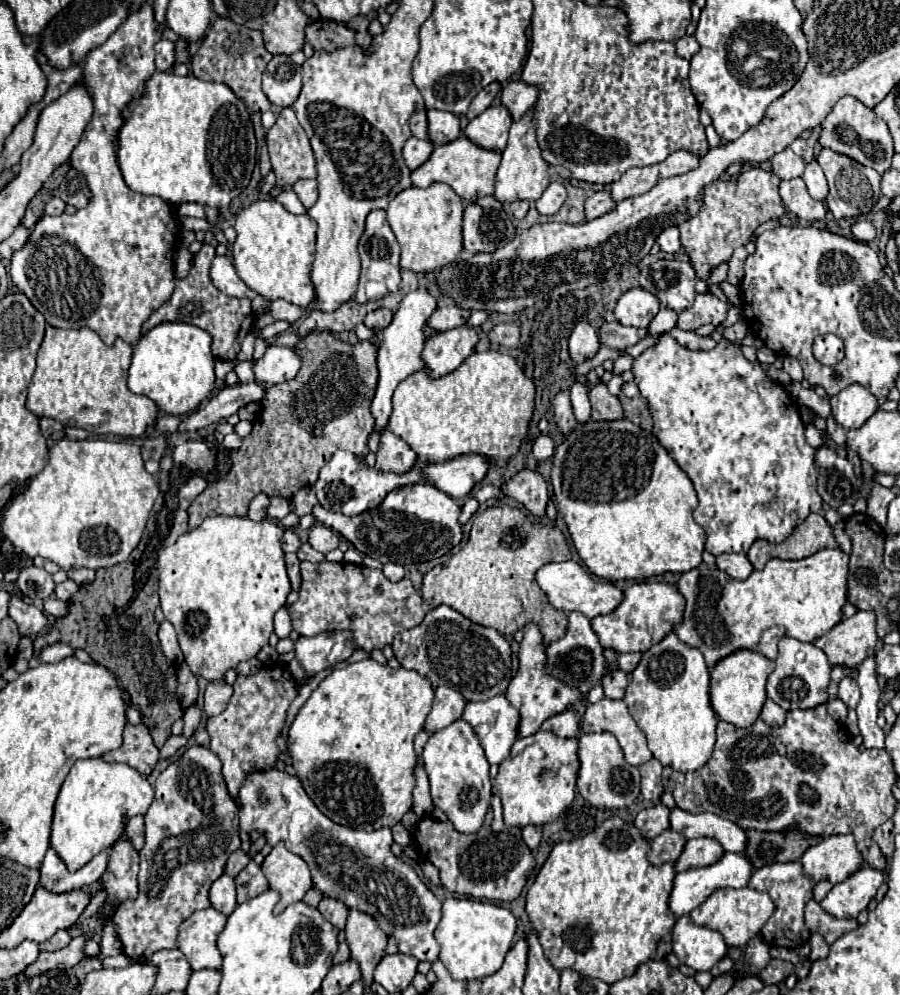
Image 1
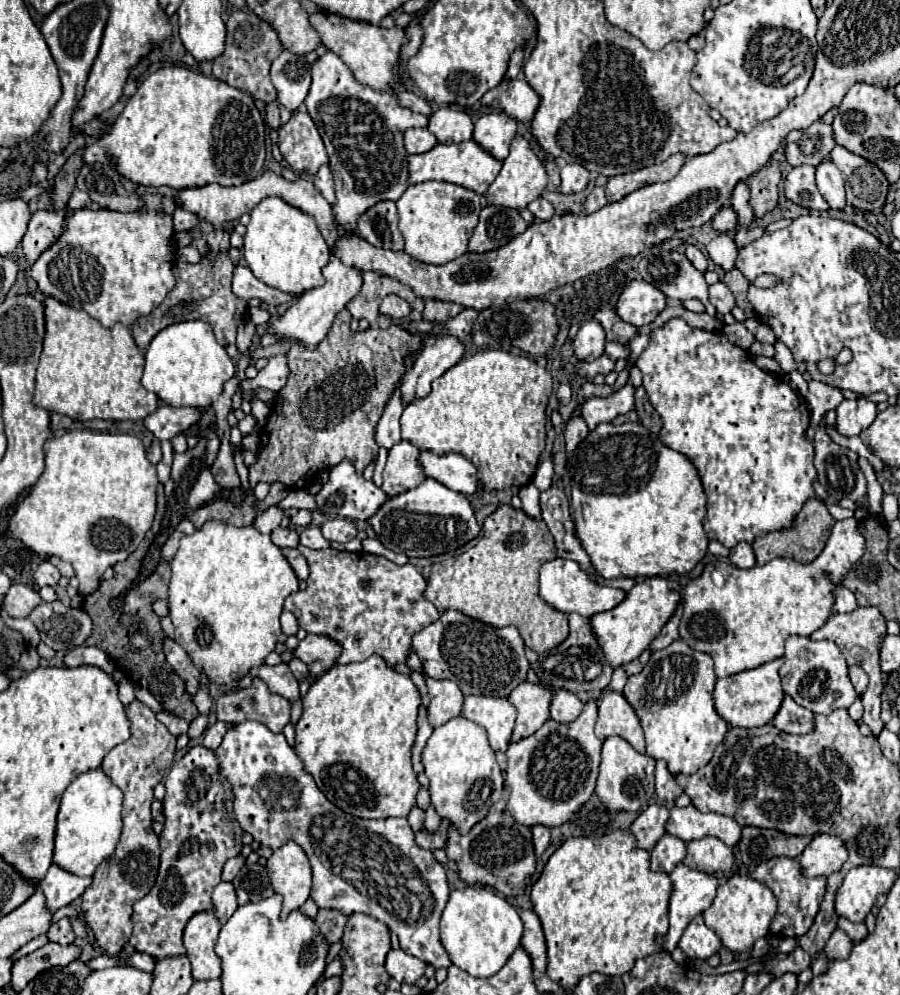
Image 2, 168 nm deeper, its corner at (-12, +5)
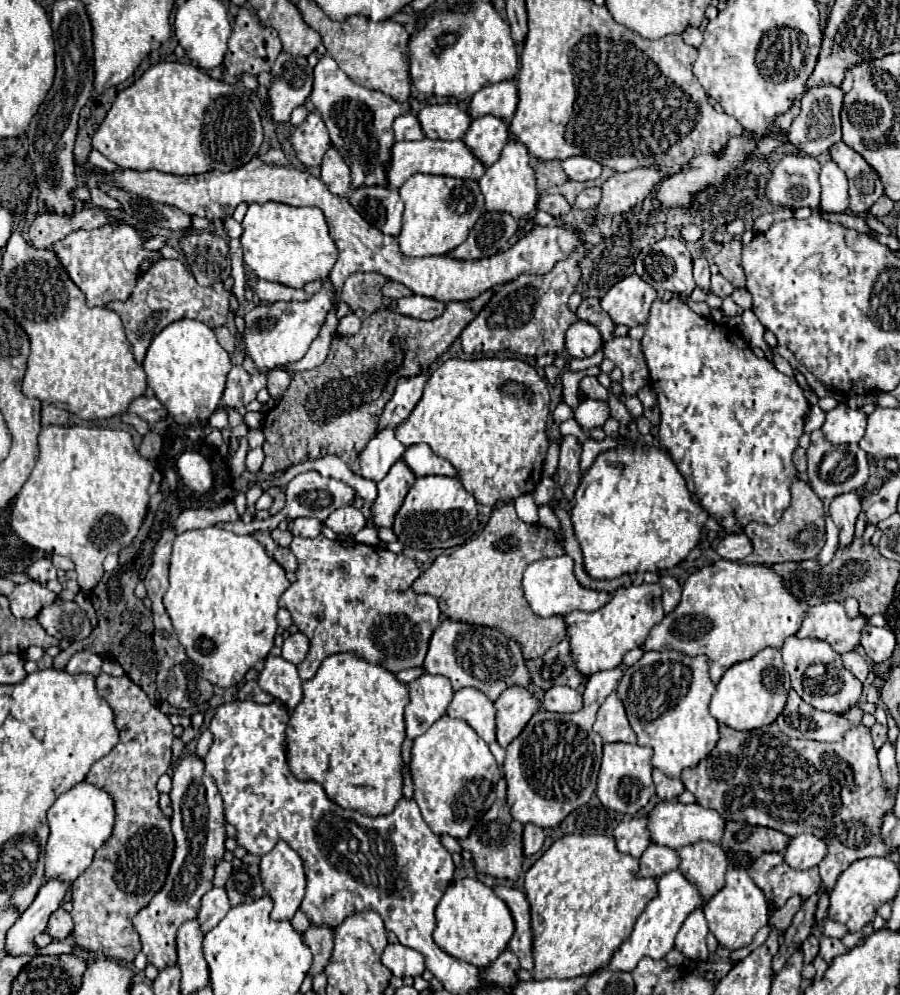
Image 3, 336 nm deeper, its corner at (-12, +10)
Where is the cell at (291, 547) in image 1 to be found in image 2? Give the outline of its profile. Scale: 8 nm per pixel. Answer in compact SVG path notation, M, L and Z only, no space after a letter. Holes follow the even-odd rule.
M278 527L278 529L272 531L272 541L274 541L276 545L280 545L280 547L298 547L300 535L298 535L298 531L292 529L292 527L288 527L288 529Z

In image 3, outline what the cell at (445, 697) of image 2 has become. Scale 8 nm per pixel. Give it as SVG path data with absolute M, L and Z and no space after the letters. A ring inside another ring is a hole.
M422 672L416 680L408 682L410 702L404 710L406 718L406 736L422 736L440 716L444 716L454 690L446 676L432 676Z

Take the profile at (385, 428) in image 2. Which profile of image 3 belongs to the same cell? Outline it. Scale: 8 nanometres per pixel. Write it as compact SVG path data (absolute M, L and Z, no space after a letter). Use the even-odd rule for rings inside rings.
M380 430L366 446L366 450L360 454L360 464L362 464L362 478L380 482L390 466L402 458L404 446L396 440L394 430Z

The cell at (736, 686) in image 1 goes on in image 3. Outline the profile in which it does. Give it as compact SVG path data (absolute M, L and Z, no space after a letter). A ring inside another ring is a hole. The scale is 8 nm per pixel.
M764 648L756 656L742 660L726 670L716 686L710 702L710 714L734 730L754 730L772 724L786 706L786 696L790 690L790 676L784 670L780 650Z

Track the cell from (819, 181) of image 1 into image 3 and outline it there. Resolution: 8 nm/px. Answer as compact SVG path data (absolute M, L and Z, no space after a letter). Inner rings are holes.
M824 162L820 172L820 210L824 212L846 212L848 210L848 182L846 174L832 162Z

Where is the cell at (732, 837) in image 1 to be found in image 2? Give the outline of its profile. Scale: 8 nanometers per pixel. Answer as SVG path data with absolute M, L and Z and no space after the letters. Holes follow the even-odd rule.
M688 805L684 809L672 807L670 819L666 823L666 833L676 835L684 841L714 835L722 839L728 847L734 847L734 843L742 839L742 827L734 823L734 819L718 813L700 813L694 805Z

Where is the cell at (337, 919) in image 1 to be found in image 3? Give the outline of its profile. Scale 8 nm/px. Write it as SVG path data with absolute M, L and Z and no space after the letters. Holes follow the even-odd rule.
M310 926L310 930L304 932L304 942L310 946L310 952L314 954L314 962L308 970L308 976L316 976L324 970L332 956L332 944L334 944L334 932L328 926Z

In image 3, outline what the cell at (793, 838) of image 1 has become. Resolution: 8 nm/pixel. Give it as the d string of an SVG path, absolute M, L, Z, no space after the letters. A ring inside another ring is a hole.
M726 822L720 846L732 866L750 868L764 852L784 852L788 842L790 838L786 834L772 828L750 826L746 822Z

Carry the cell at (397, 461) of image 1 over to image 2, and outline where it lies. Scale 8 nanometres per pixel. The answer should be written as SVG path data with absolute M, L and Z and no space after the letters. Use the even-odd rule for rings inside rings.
M406 441L396 443L388 451L388 461L384 467L384 483L382 483L382 489L388 493L388 497L418 487L426 479L422 465L418 463L418 455L420 449Z

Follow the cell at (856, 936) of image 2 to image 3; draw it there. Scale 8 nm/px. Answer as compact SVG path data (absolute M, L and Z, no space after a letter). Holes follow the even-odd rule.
M826 920L826 922L824 922L824 934L826 934L826 936L832 936L832 938L842 938L842 936L848 934L848 930L846 930L846 926L842 926L842 924L838 924L838 922Z

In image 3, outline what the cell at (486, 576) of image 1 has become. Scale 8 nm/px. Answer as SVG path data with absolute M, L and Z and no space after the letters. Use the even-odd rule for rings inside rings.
M508 502L492 512L480 536L448 556L438 556L432 566L414 580L412 590L434 596L440 604L440 612L450 620L502 630L502 634L518 642L524 660L534 660L566 638L566 624L562 616L540 618L530 610L522 594L522 574L530 562L562 554L564 548L556 544L552 530L522 522L516 516L514 504Z

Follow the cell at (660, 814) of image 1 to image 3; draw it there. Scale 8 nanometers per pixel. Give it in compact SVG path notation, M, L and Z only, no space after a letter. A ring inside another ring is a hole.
M630 818L630 820L622 820L614 832L612 838L616 842L616 848L622 854L630 854L634 858L640 858L642 852L648 848L650 844L650 832L646 828L648 820L646 818Z

